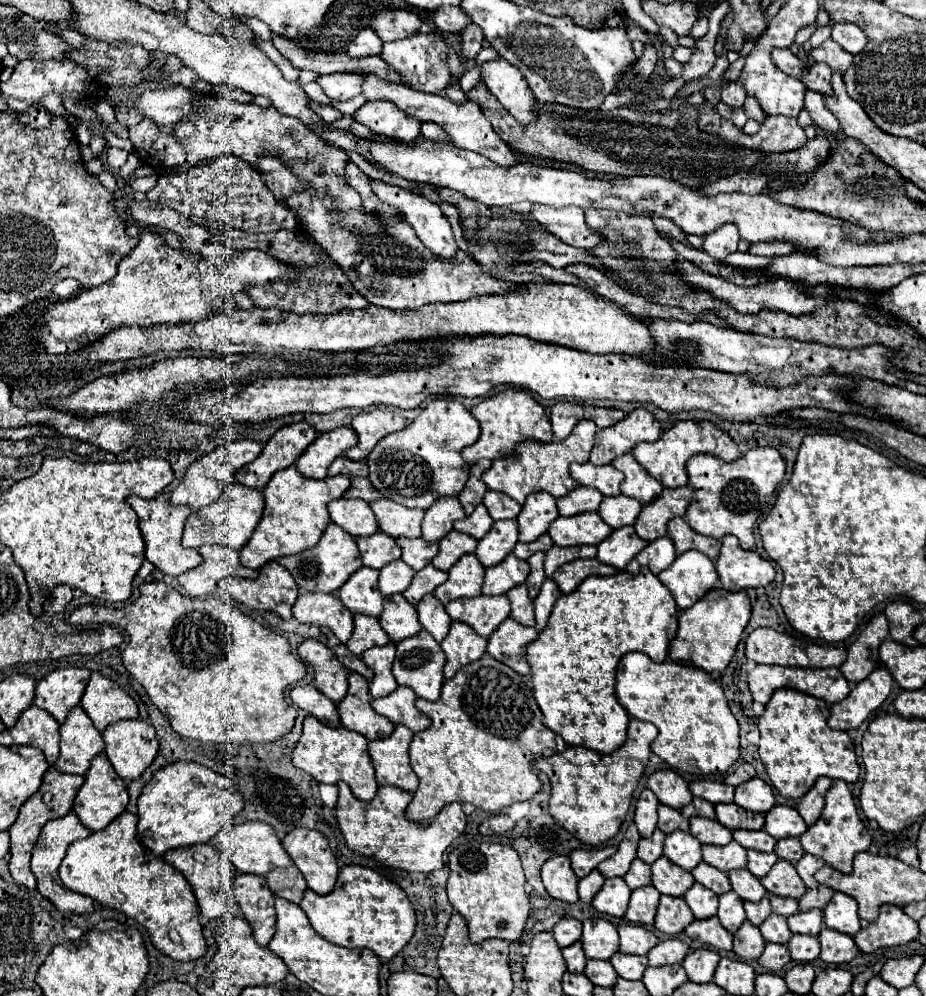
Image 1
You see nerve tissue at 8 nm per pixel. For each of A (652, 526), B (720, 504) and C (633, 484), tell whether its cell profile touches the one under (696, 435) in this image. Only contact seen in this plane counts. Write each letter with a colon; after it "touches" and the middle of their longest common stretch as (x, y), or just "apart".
A: touches (675, 487)
B: touches (711, 455)
C: touches (646, 469)

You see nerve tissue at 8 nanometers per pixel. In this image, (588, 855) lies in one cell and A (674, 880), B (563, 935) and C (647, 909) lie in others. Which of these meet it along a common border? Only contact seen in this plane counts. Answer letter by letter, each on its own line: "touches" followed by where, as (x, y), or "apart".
A: apart
B: apart
C: apart

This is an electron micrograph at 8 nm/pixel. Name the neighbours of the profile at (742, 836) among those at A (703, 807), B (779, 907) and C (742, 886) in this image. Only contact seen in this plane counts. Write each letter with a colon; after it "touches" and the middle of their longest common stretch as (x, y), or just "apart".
A: apart
B: apart
C: apart

